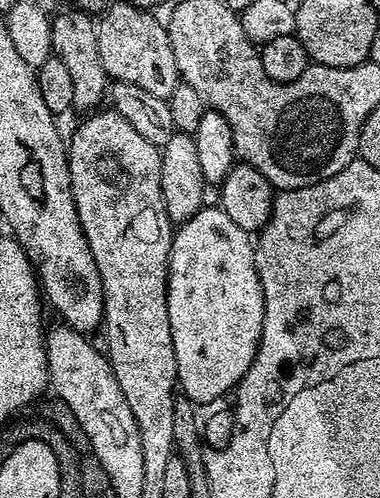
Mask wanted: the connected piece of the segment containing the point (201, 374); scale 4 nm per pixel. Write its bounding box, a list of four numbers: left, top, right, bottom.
[168,205,264,404]

